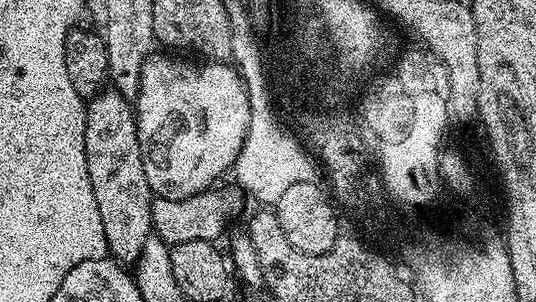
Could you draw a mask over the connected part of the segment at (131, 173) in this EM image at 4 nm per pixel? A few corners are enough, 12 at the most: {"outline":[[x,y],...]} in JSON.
{"outline":[[86,104],[86,170],[108,256],[135,265],[152,232],[136,113]]}

